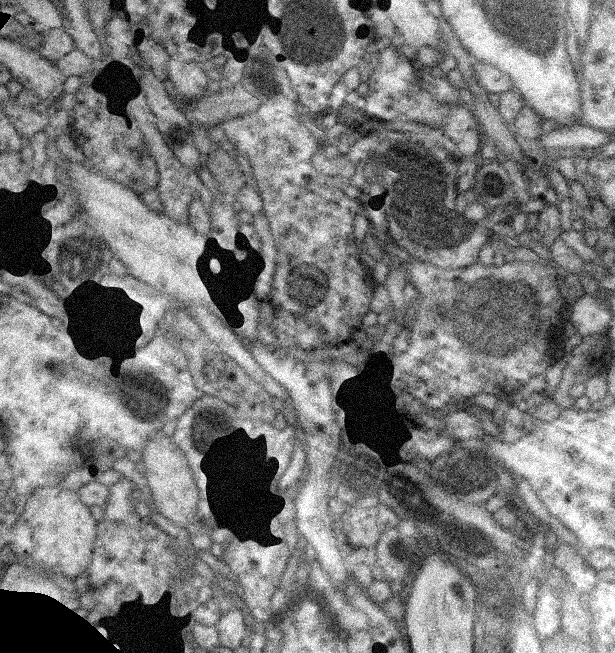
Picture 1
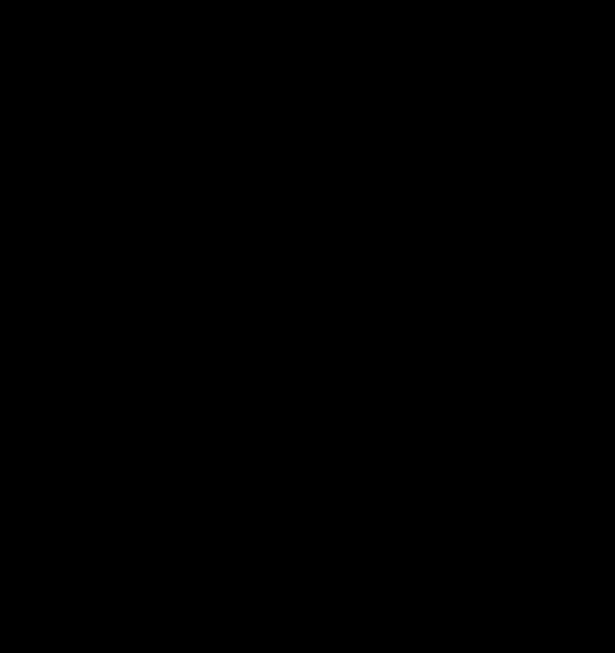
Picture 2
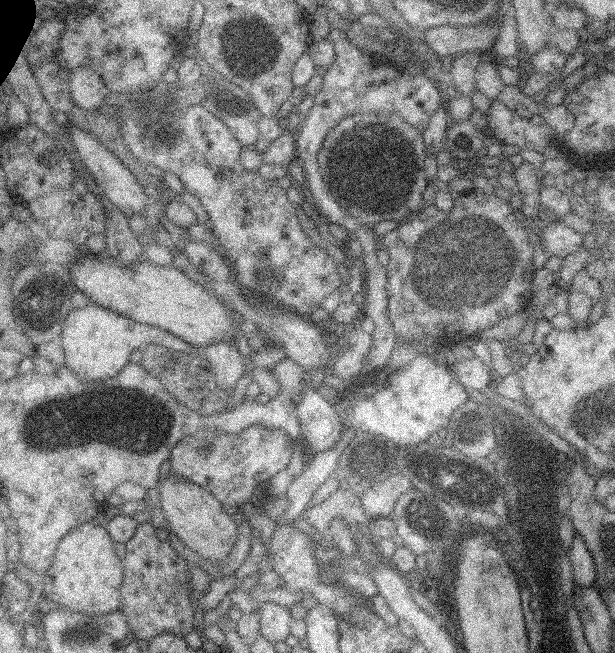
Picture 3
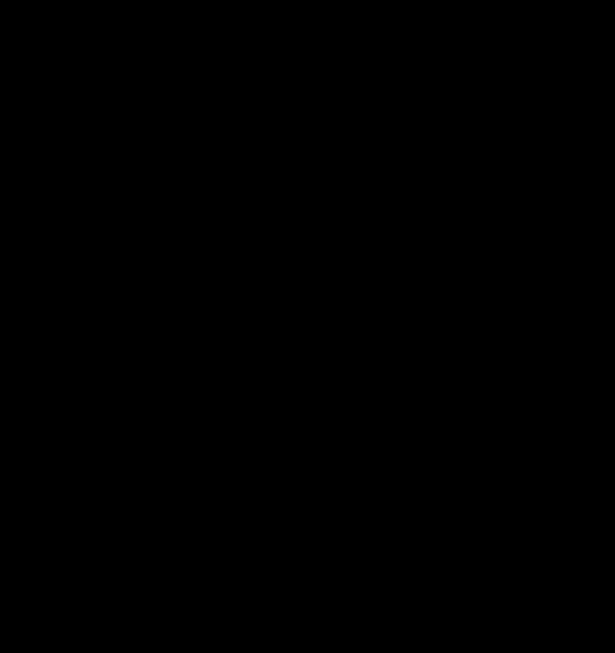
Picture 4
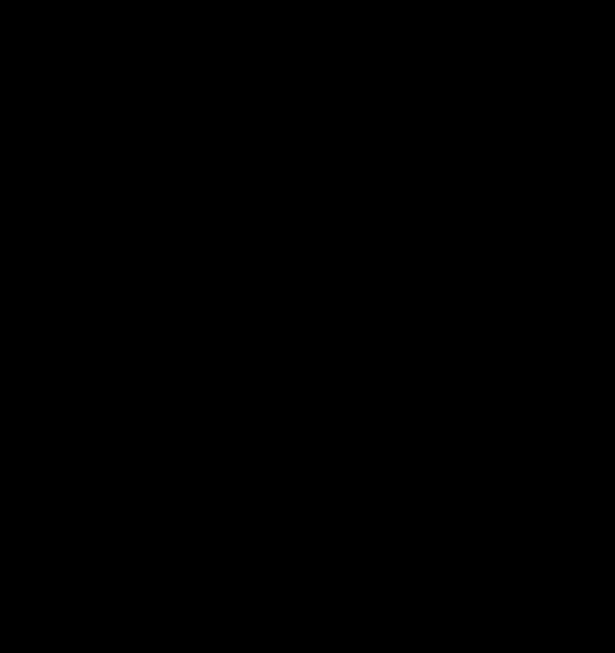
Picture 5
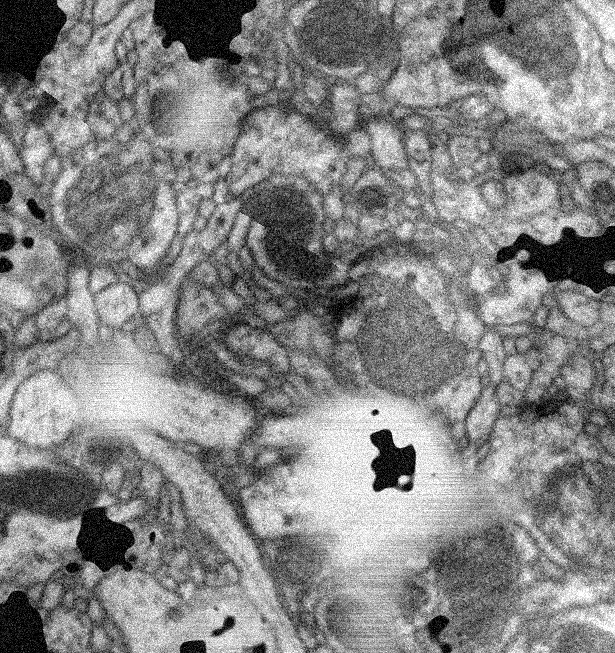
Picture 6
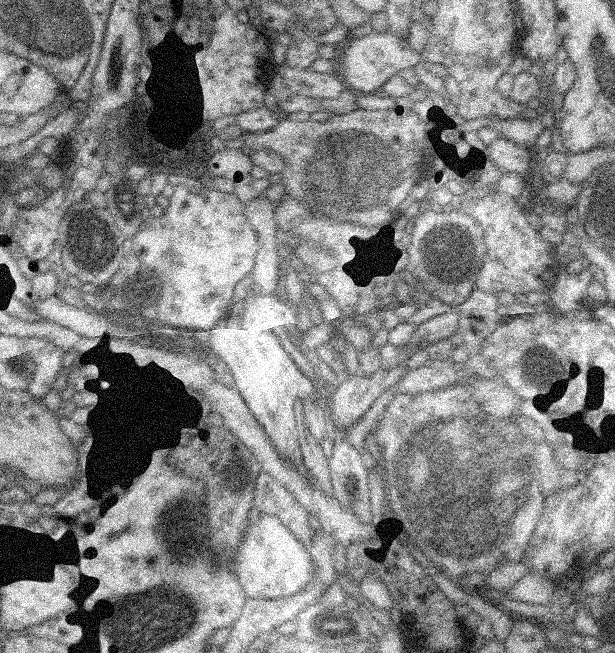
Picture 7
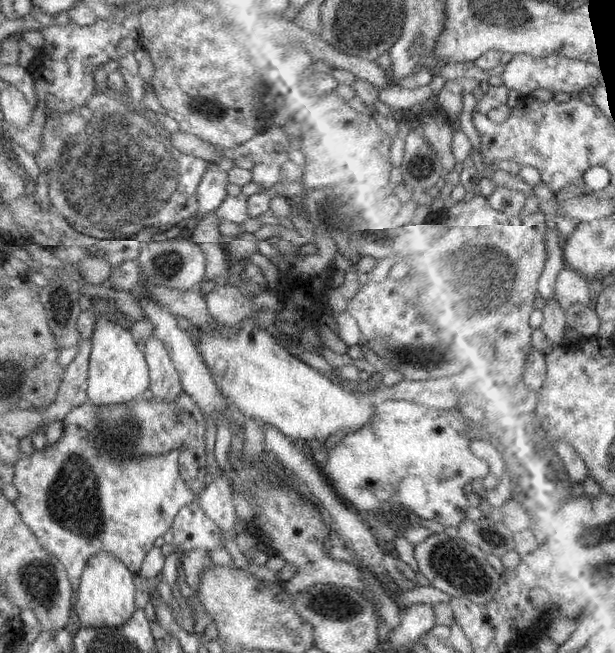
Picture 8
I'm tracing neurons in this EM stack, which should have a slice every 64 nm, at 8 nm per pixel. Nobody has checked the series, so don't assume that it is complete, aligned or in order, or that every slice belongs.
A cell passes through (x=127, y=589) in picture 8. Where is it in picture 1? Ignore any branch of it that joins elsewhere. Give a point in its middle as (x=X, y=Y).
(x=56, y=533)

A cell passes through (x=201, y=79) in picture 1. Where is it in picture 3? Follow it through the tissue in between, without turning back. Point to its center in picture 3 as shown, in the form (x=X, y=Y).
(x=90, y=91)

